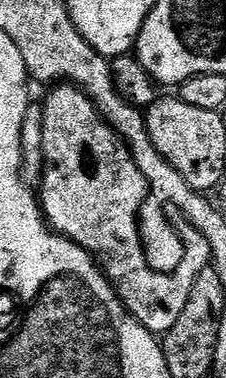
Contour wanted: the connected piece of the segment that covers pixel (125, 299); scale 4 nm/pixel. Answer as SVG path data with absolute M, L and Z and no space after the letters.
M57 84L46 96L41 106L42 122L39 143L40 161L45 161L41 170L41 190L39 189L39 205L45 221L56 230L62 238L70 238L77 246L81 246L88 254L92 254L98 263L107 265L107 277L113 283L122 304L134 314L151 333L158 336L171 328L175 328L175 320L179 320L179 312L183 312L183 304L187 304L187 296L191 296L191 286L195 276L203 267L210 265L210 245L202 236L196 237L196 260L186 258L173 274L160 274L151 270L144 256L141 244L138 218L141 205L150 193L145 183L143 172L135 168L135 160L131 152L122 142L121 137L105 123L105 119L93 107L93 102L78 86Z

